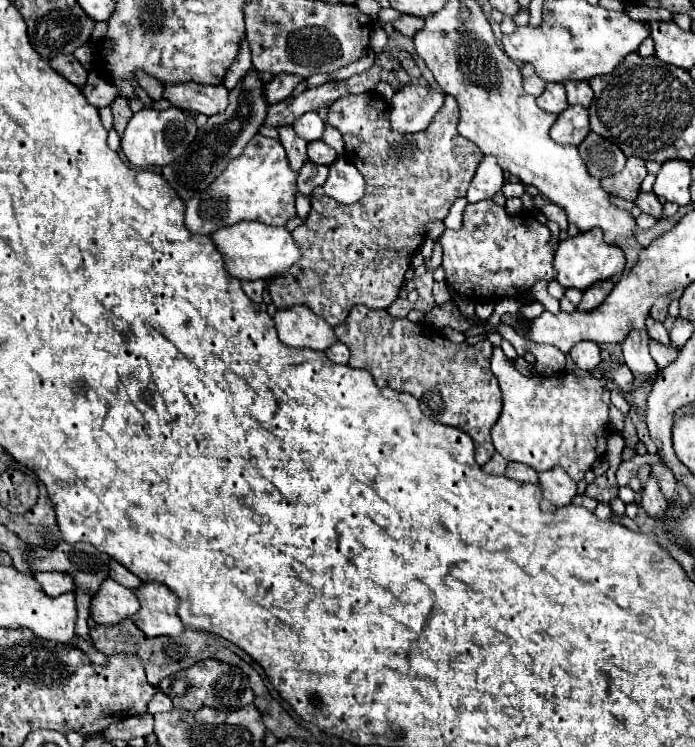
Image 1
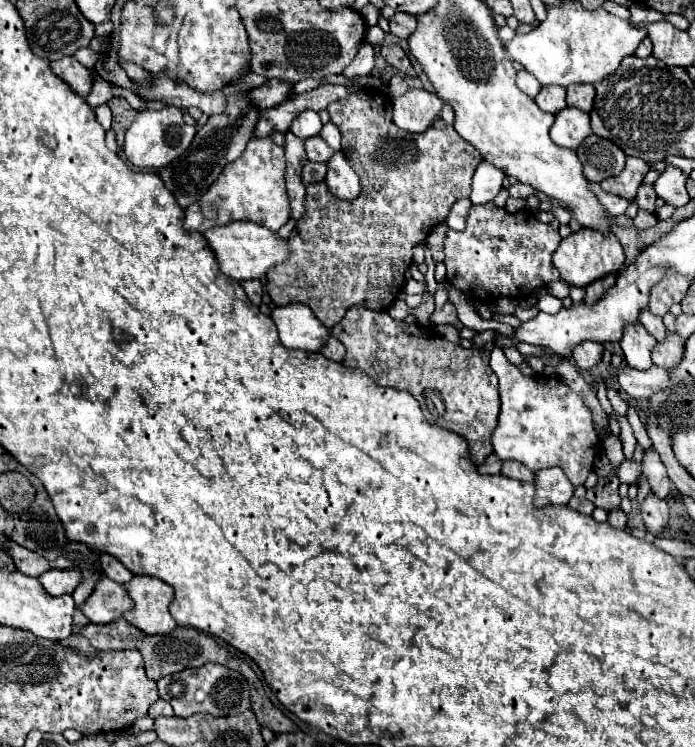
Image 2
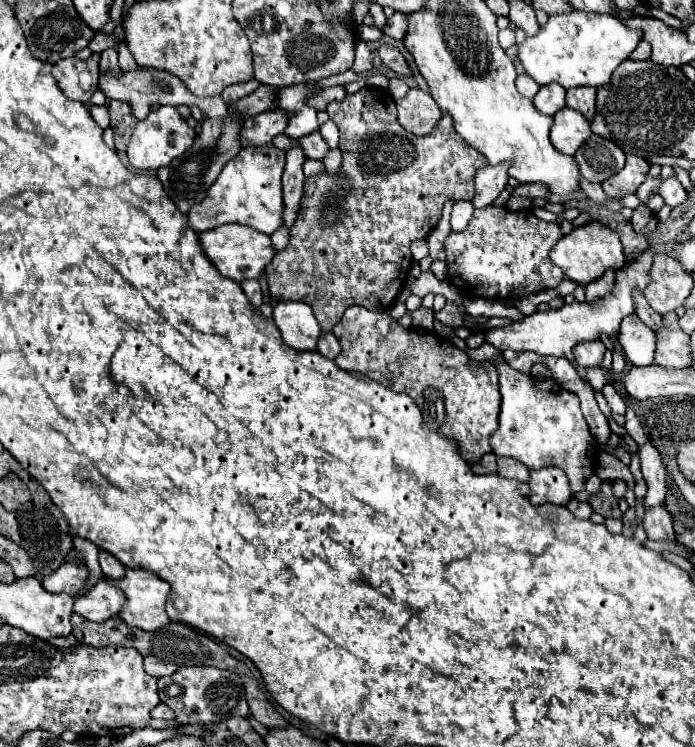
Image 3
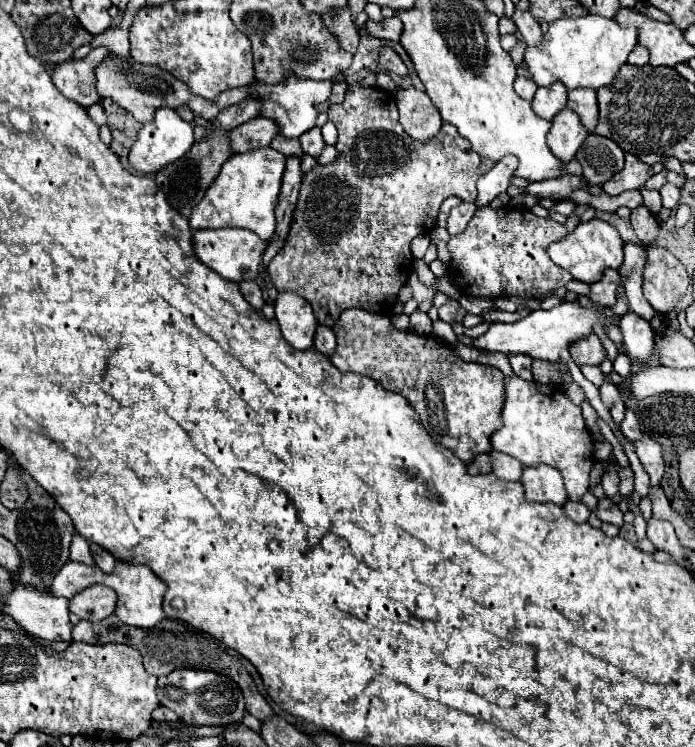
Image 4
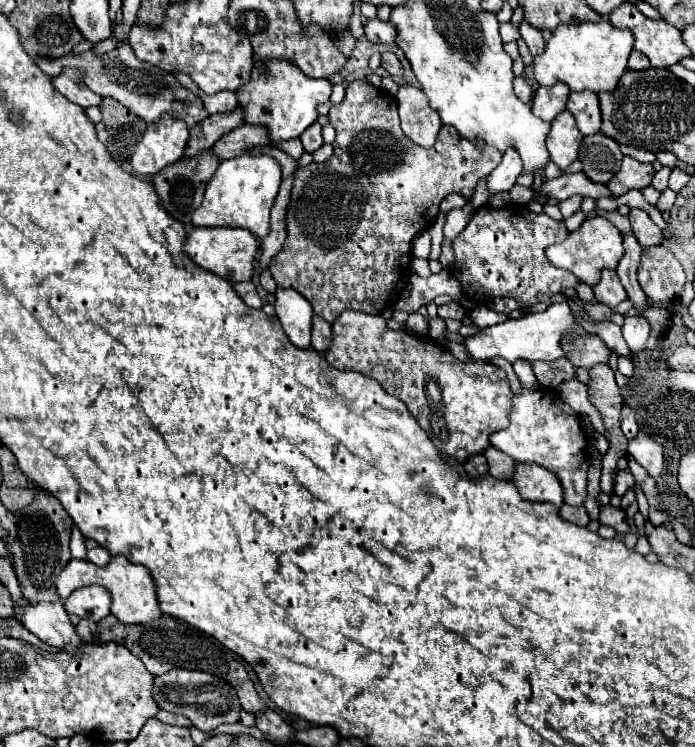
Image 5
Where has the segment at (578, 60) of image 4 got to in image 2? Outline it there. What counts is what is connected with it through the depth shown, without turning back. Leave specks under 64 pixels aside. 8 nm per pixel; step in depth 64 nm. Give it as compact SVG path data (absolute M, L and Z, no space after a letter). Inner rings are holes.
M564 2L562 6L548 8L548 18L540 26L536 26L532 32L516 34L514 40L508 42L506 52L510 54L512 60L520 62L524 66L524 70L534 74L542 86L560 84L566 88L570 84L594 84L594 82L604 80L606 76L616 72L616 68L620 66L624 56L634 54L640 40L644 40L644 38L646 38L644 28L634 28L630 22L608 14L606 10L590 12L590 10L580 8L580 4L576 4L576 2Z

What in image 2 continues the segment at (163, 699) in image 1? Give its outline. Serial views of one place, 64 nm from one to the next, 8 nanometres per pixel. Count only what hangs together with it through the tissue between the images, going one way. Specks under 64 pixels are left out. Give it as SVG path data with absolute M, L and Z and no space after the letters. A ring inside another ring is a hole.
M156 700L156 704L152 704L152 708L150 708L150 712L148 712L150 718L172 716L172 714L174 714L174 712L172 712L172 706L168 706L168 702L164 702L164 700Z

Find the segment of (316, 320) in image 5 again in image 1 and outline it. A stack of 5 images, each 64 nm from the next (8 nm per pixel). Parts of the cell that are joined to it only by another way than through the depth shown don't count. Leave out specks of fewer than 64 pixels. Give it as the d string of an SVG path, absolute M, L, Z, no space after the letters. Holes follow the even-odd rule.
M336 342L336 344L332 344L326 352L324 352L332 362L336 362L336 364L348 364L348 358L350 358L350 354L348 354L348 348L342 344L342 342Z

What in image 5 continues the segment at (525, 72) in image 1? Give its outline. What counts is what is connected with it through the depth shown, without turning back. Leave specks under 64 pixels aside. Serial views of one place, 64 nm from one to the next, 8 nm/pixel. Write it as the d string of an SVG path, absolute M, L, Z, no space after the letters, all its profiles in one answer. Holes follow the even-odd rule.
M518 76L518 78L514 78L514 94L522 100L522 102L530 102L530 98L532 98L532 88L530 88L530 84L522 78L522 76Z

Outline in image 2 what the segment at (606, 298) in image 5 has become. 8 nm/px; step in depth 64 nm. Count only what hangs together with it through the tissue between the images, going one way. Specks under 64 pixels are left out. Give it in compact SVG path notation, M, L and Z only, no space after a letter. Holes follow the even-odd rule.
M608 274L608 276L592 282L590 286L586 286L586 298L584 298L584 302L586 304L594 304L608 288L614 286L614 280L616 280L616 274Z

